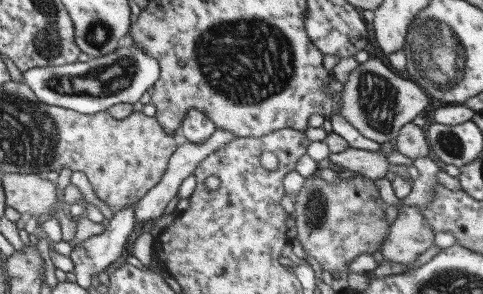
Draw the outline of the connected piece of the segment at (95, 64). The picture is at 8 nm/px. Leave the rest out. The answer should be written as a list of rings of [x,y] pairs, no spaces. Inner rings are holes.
[[[130,43],[124,49],[116,49],[113,53],[102,57],[90,58],[88,62],[34,67],[22,75],[24,75],[23,83],[30,87],[34,96],[42,103],[92,115],[107,111],[112,105],[133,104],[140,101],[140,97],[146,92],[150,93],[150,87],[158,81],[160,65],[154,58],[144,54],[140,46]]]

